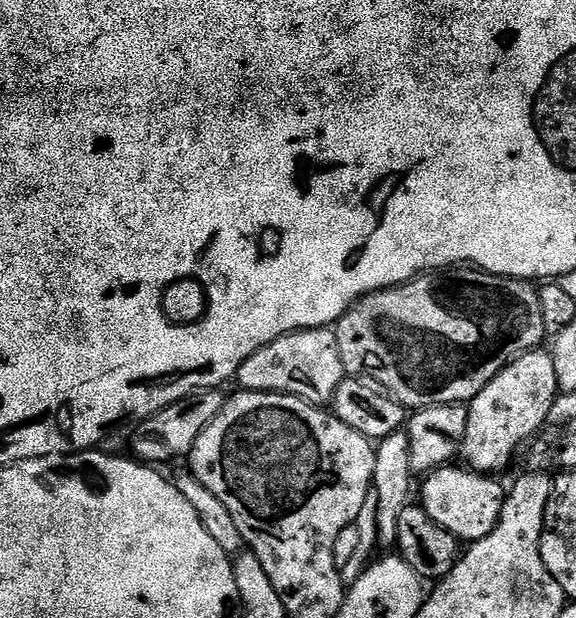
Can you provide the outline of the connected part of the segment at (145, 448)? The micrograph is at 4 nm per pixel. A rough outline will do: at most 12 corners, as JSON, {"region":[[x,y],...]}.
{"region":[[220,389],[191,398],[135,426],[130,449],[153,467],[187,458],[222,411]]}

